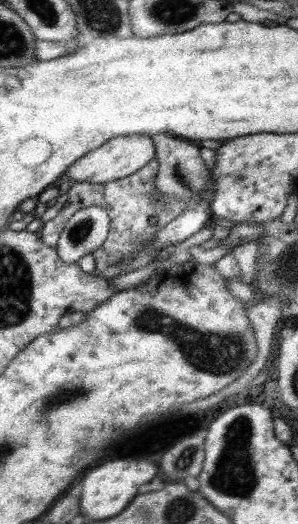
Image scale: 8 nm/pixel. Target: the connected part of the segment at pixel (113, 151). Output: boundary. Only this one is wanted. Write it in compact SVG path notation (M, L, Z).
M130 134L119 135L109 139L108 142L102 144L101 147L90 151L87 155L84 155L81 159L78 159L70 168L68 168L58 179L58 183L61 178L68 177L70 183L87 181L88 183L106 183L107 181L114 181L123 177L132 175L135 171L142 169L151 159L156 156L156 149L152 139L148 135L142 134Z

